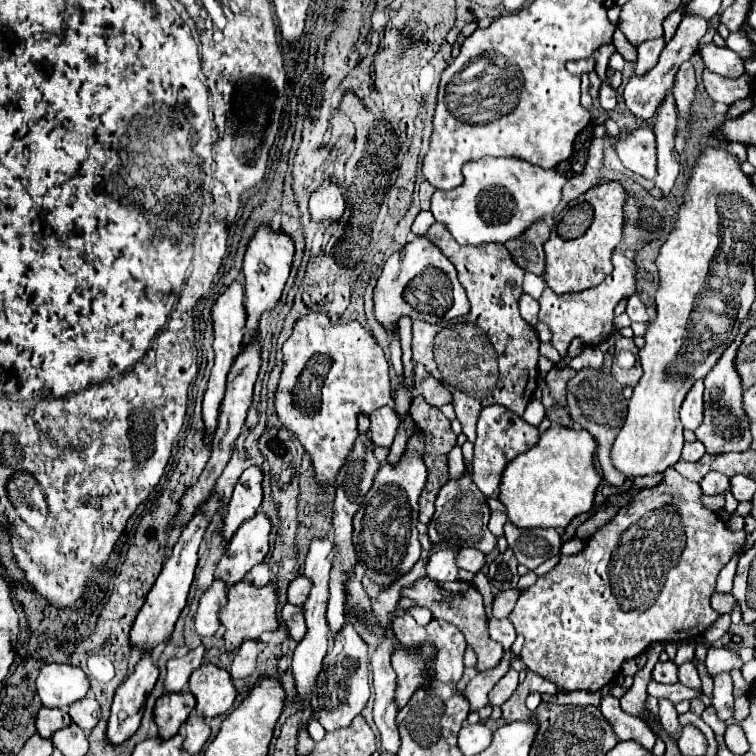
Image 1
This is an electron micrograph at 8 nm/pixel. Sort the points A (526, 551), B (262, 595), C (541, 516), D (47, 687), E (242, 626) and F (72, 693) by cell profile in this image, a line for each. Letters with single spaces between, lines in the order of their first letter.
A
B E
C
D F

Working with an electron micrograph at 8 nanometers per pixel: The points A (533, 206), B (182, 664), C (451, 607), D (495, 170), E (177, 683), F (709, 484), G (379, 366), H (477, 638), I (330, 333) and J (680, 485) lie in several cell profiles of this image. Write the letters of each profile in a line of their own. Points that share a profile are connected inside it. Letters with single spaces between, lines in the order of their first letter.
A D
B E
C H
F
G I
J

